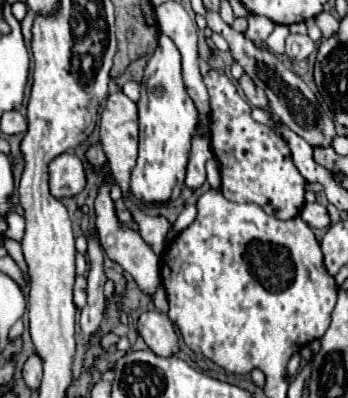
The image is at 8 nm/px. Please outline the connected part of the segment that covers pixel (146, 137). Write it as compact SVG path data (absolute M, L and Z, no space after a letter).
M160 34L158 50L153 53L140 84L138 162L132 170L130 192L138 202L164 204L178 198L184 186L190 138L196 132L206 134L208 130L198 126L198 112L182 84L182 66L174 42L166 34Z

